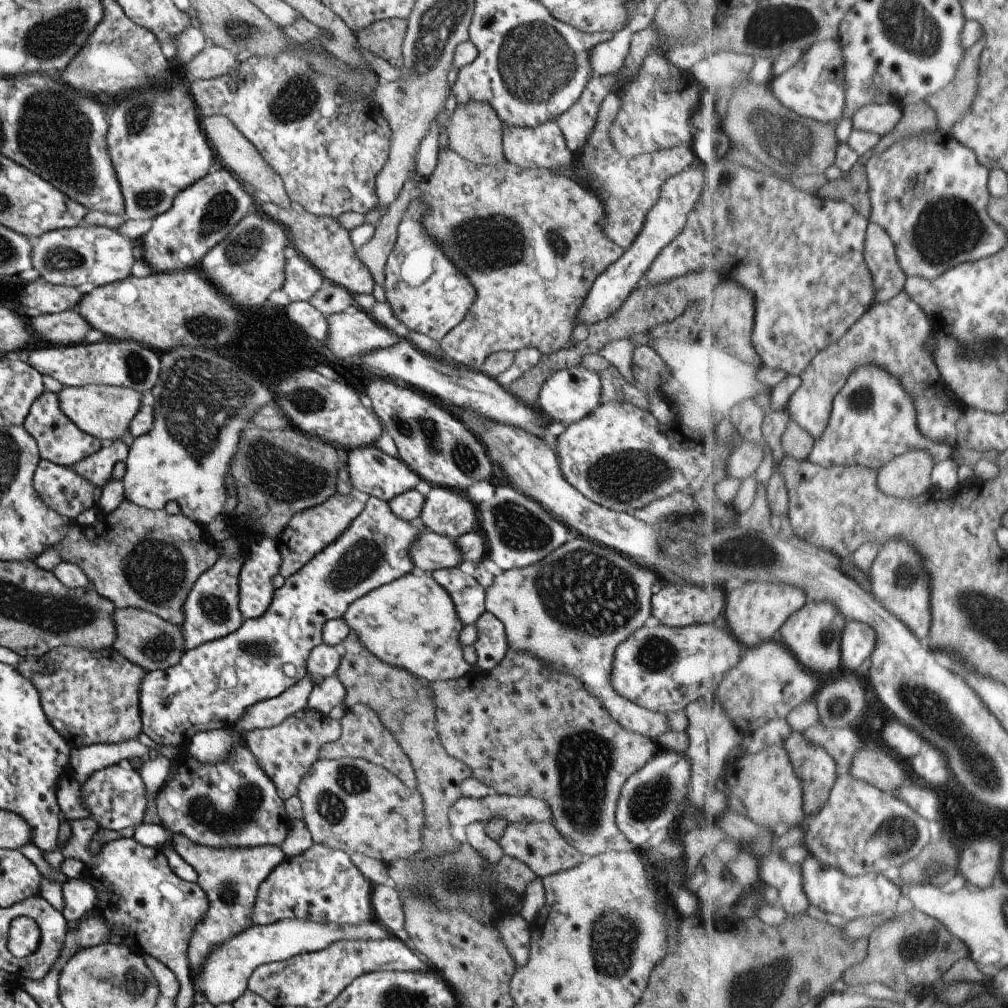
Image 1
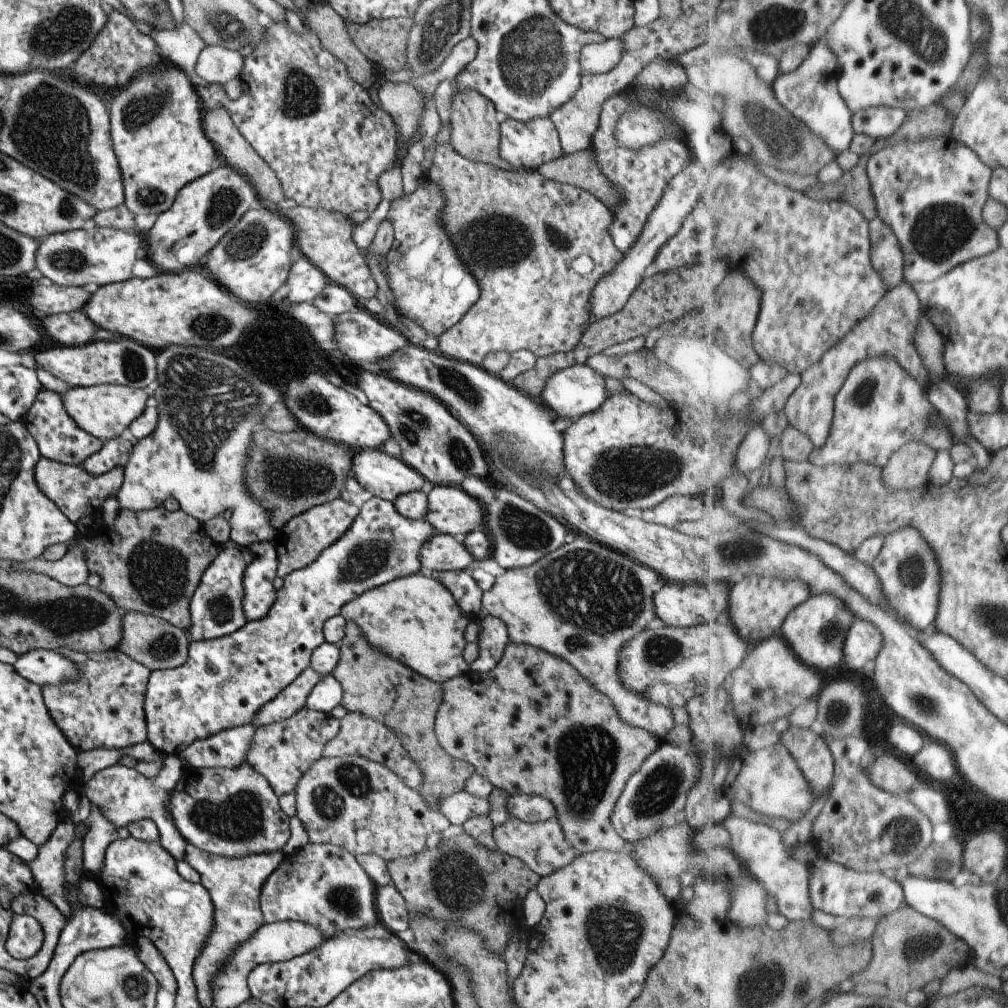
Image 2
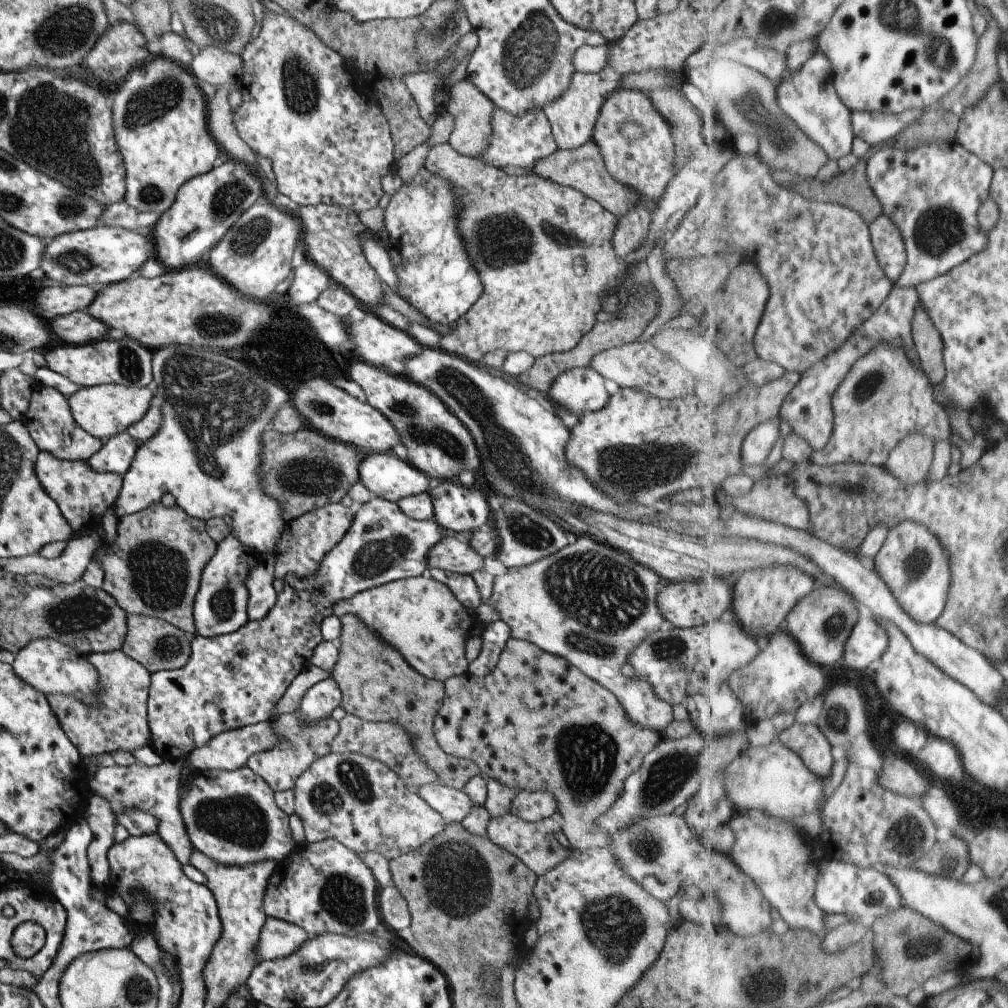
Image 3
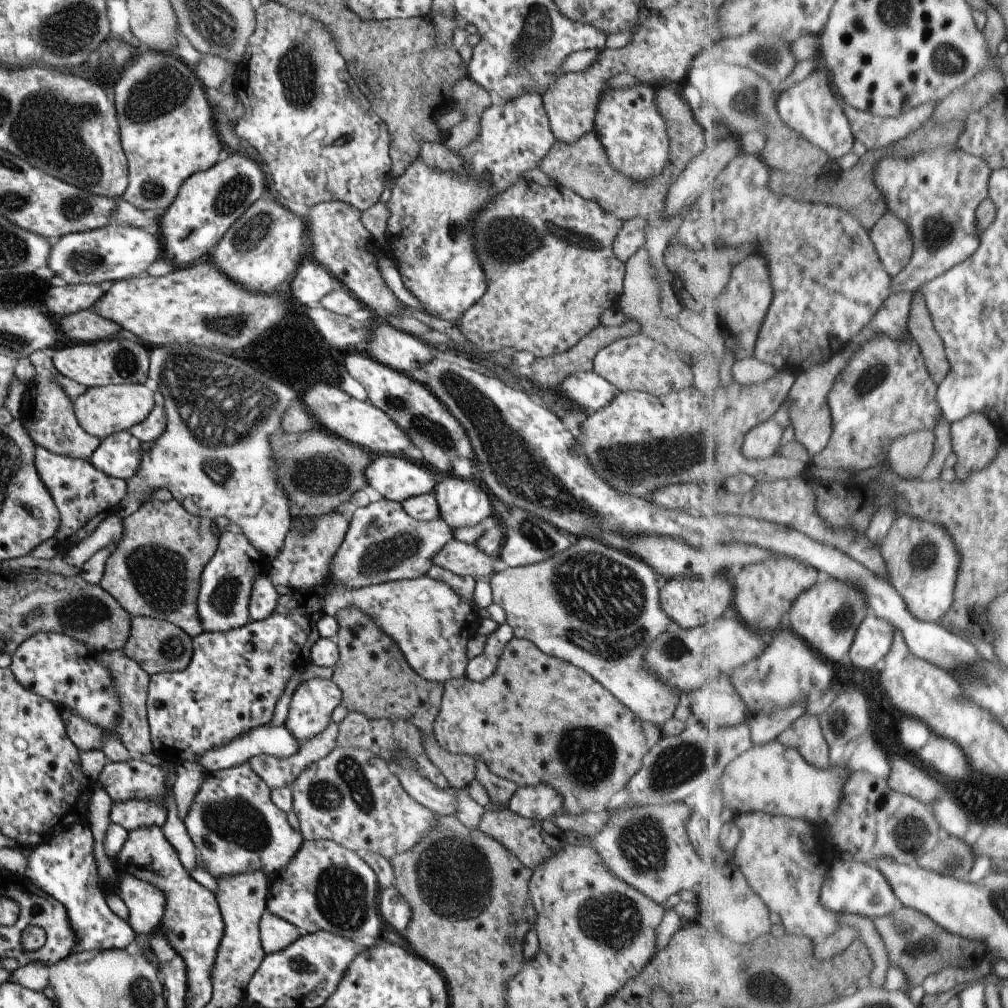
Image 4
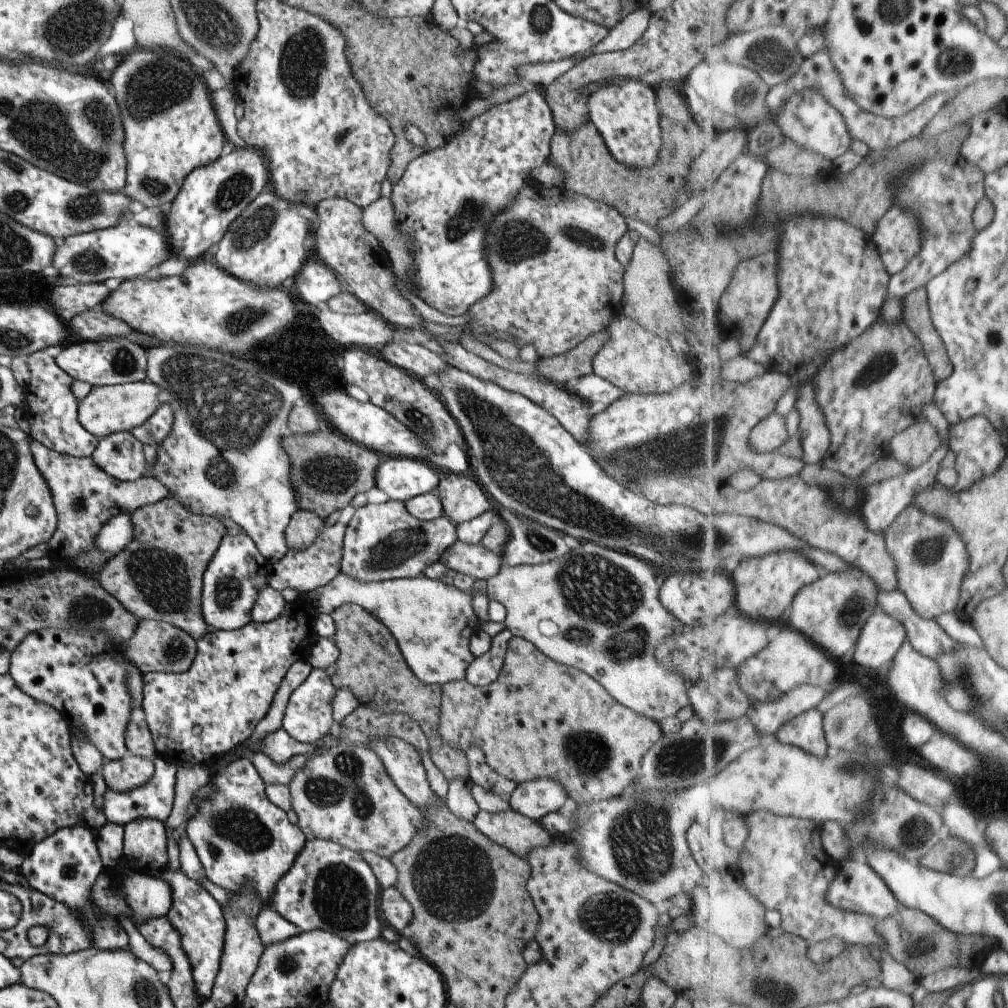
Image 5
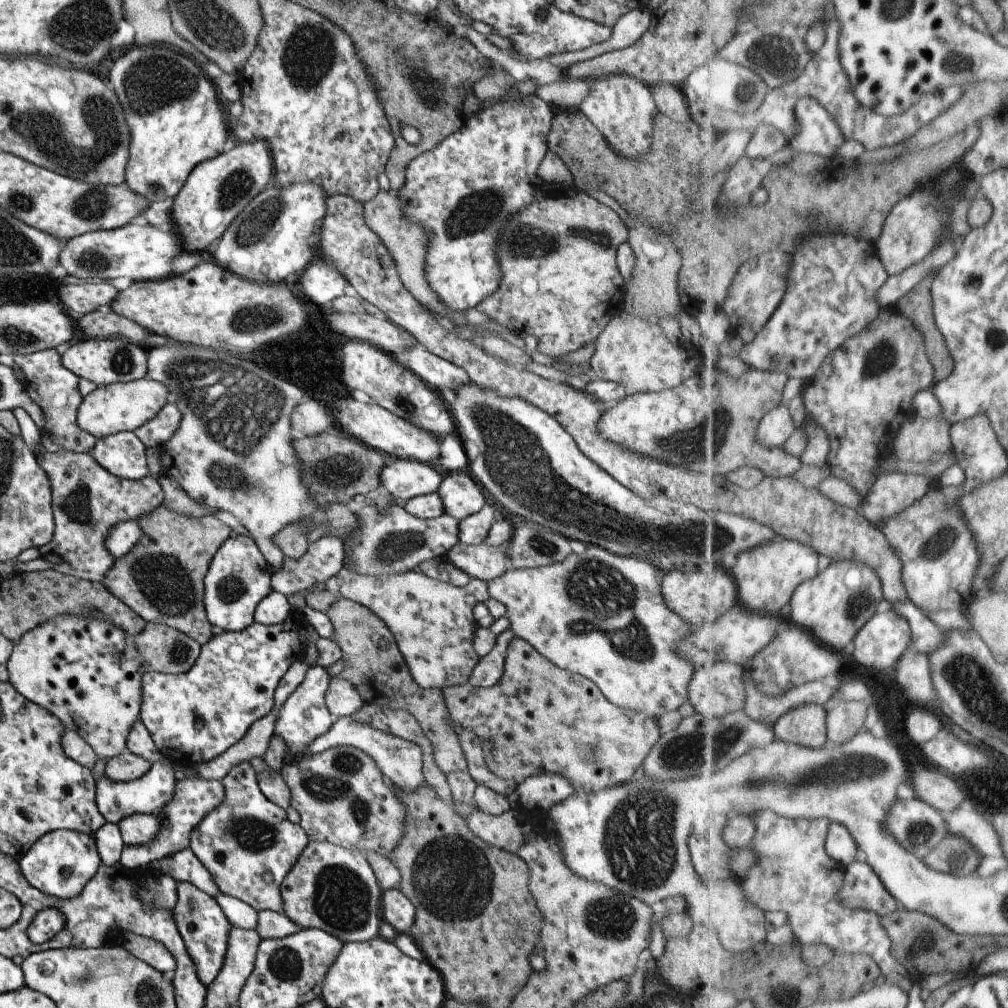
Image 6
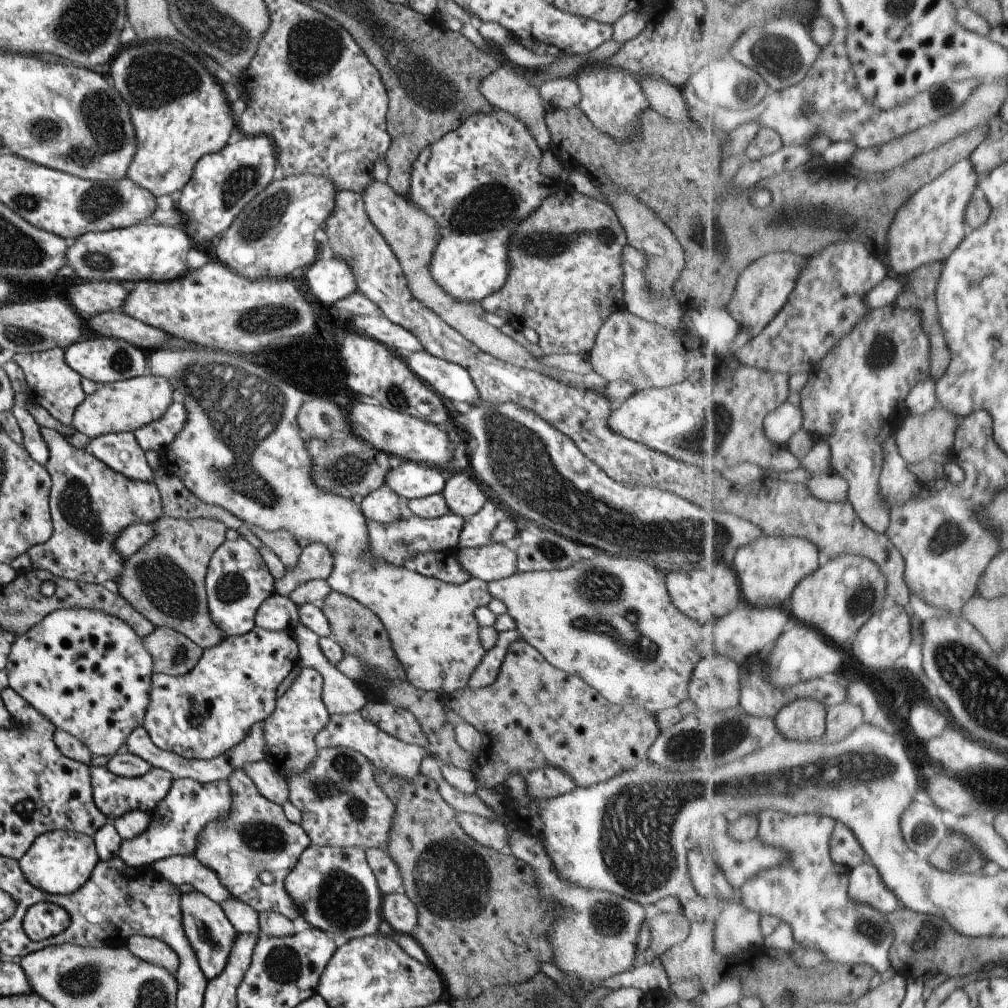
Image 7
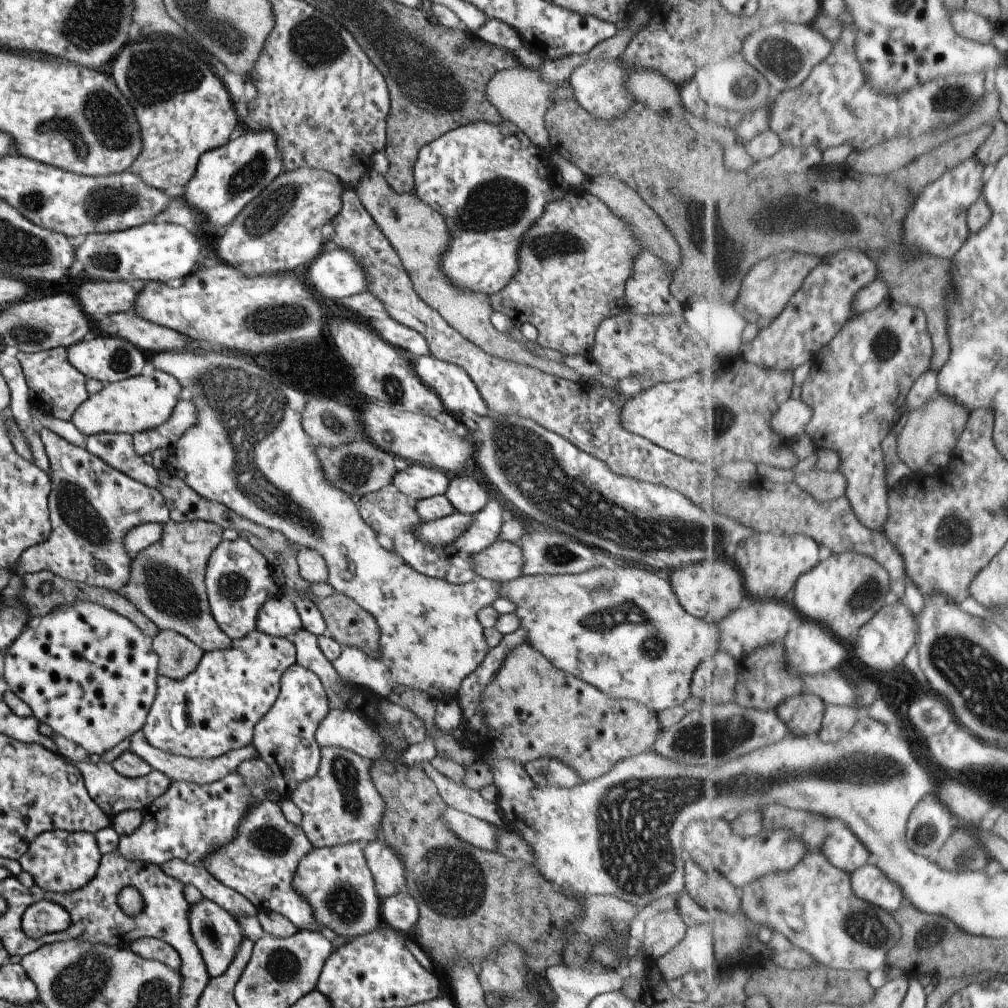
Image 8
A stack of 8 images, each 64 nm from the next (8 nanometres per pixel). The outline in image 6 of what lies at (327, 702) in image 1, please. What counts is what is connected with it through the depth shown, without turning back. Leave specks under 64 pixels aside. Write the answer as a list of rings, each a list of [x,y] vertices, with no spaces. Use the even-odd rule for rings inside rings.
[[[309,666],[300,684],[287,696],[277,710],[273,724],[272,736],[281,740],[283,764],[297,763],[307,754],[310,743],[324,734],[334,722],[324,704],[324,693],[328,686],[329,676],[323,667]]]

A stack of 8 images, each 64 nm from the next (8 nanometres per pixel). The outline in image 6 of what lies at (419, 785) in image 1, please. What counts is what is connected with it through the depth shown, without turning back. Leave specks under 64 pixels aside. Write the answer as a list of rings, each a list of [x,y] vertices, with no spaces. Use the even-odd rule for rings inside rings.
[[[345,598],[330,601],[324,613],[332,625],[332,637],[339,646],[344,668],[337,675],[346,679],[365,703],[396,708],[409,712],[429,740],[436,766],[445,775],[467,771],[465,756],[458,744],[456,732],[450,725],[441,690],[421,689],[412,679],[398,649],[394,637],[385,624],[365,606]]]

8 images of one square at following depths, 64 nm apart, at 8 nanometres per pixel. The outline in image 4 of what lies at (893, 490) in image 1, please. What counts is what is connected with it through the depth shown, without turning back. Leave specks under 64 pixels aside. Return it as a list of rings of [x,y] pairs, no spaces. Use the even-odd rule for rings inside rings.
[[[931,429],[914,431],[897,438],[890,447],[888,464],[901,478],[919,478],[935,455],[935,434]]]

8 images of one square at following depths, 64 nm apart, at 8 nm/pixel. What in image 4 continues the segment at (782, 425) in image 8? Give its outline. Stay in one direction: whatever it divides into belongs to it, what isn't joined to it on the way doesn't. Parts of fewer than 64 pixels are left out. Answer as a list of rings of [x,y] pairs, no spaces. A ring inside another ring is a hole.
[[[773,417],[754,427],[746,435],[744,447],[746,457],[751,459],[766,459],[775,455],[781,450],[779,444],[781,444],[783,431]]]

